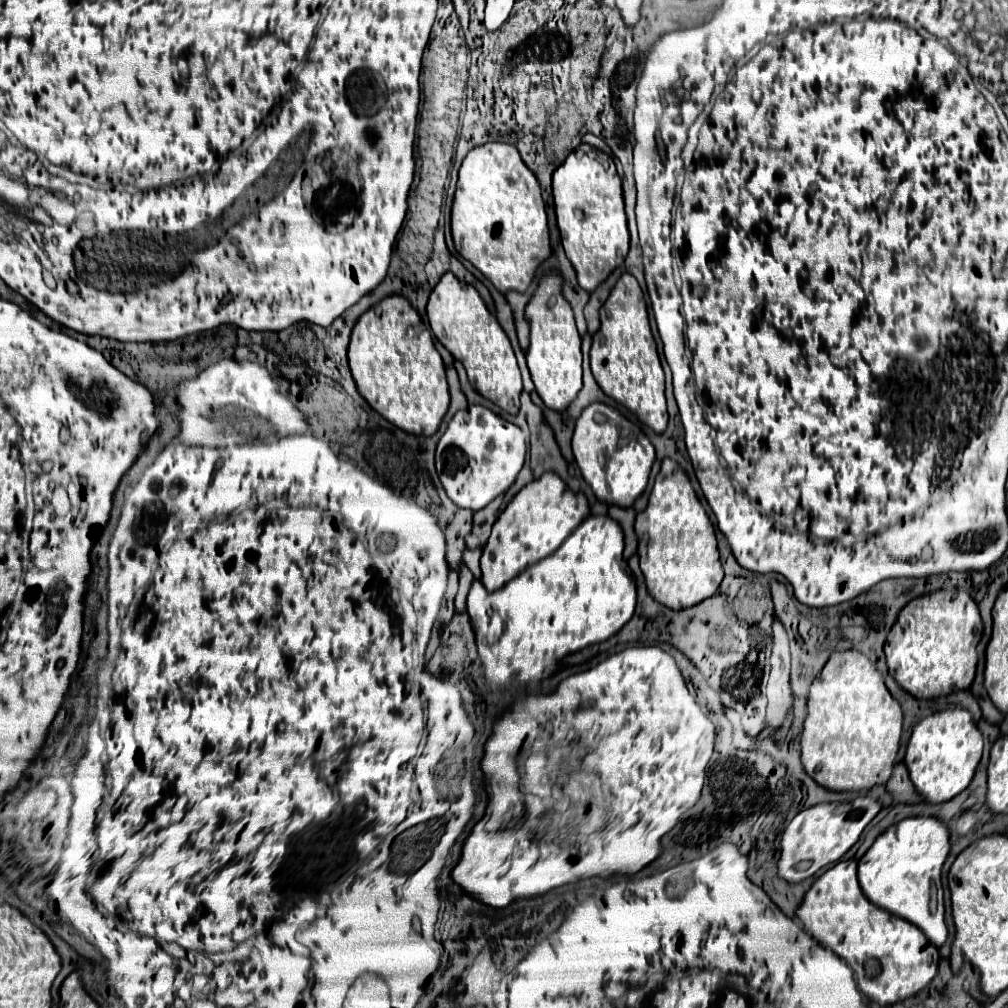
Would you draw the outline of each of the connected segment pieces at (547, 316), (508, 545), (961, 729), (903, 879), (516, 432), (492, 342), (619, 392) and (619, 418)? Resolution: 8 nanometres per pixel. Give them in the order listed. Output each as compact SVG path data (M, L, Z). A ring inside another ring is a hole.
M546 270L526 304L526 320L530 324L530 348L526 362L538 396L552 410L566 410L582 388L582 340L574 324L574 312L562 294L562 284L564 278L558 270Z
M546 472L538 480L526 484L502 510L492 526L492 534L482 550L482 584L488 592L502 588L526 566L550 556L572 534L572 530L590 516L588 498L582 492L566 488L556 472Z
M964 708L942 710L926 716L914 726L912 738L906 750L906 768L916 792L926 798L926 802L940 804L958 796L972 780L974 770L982 758L984 738L972 716Z
M916 816L902 820L900 824L894 824L884 834L880 834L858 864L858 880L866 898L870 898L870 902L878 904L880 908L916 924L938 948L948 938L948 926L942 904L938 904L934 914L930 912L930 894L934 868L944 866L948 852L950 834L946 824L934 816Z
M468 406L466 410L456 412L446 434L438 442L436 472L448 498L460 508L476 512L488 506L496 496L502 496L514 484L524 460L526 440L518 426L502 420L484 406Z
M446 272L430 294L426 316L428 316L430 328L432 328L434 336L440 340L440 344L456 360L460 360L464 364L470 384L484 398L492 400L506 412L518 412L522 378L520 378L520 368L518 368L514 350L510 346L506 332L498 324L498 320L490 312L484 314L482 308L484 308L484 304L480 302L478 292L470 284L460 282L452 272Z
M628 272L620 276L608 300L600 308L600 330L592 336L590 364L592 374L606 396L632 410L640 422L654 432L664 432L668 424L666 398L664 398L664 370L656 352L656 342L648 322L644 294L636 278Z
M604 402L588 404L582 410L580 418L576 420L572 450L584 480L592 486L598 500L616 506L634 504L634 500L644 492L650 468L656 460L654 446L648 440L648 436L642 432L642 428ZM596 418L604 420L598 422Z

